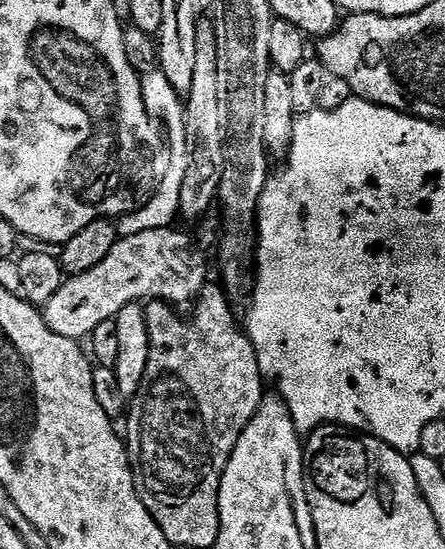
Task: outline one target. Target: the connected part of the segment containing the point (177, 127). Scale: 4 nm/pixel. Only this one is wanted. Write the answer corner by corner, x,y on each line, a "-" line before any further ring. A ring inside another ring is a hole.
134,26
124,29
123,41
125,42
125,56
129,61
129,66
134,68
135,72
138,72
139,75
143,76
142,98
145,102
146,112
154,119
161,120
161,118
164,118
167,124
165,130
167,133
168,161
165,177
162,179
161,186
158,187
157,194
144,207
139,208
135,212
129,212
118,219
116,231
120,237
144,233
145,230
170,227
175,222
173,220
176,220
179,213
181,187
185,180
185,173
189,168
186,144
186,105
180,93
173,90
163,72
156,70
158,67
158,47
156,41
150,36
150,33
141,31
141,29

